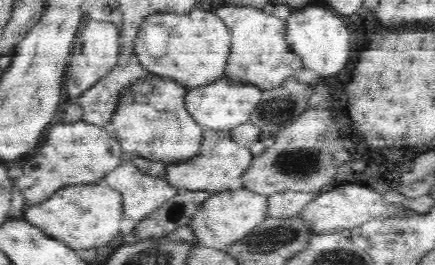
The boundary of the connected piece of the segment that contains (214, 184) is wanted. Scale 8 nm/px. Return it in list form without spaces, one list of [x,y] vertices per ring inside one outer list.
[[[207,130],[202,153],[196,159],[188,162],[167,164],[167,173],[164,178],[178,189],[188,191],[214,192],[229,190],[231,181],[242,177],[252,165],[255,155],[249,146],[242,147],[228,134],[220,131]]]

